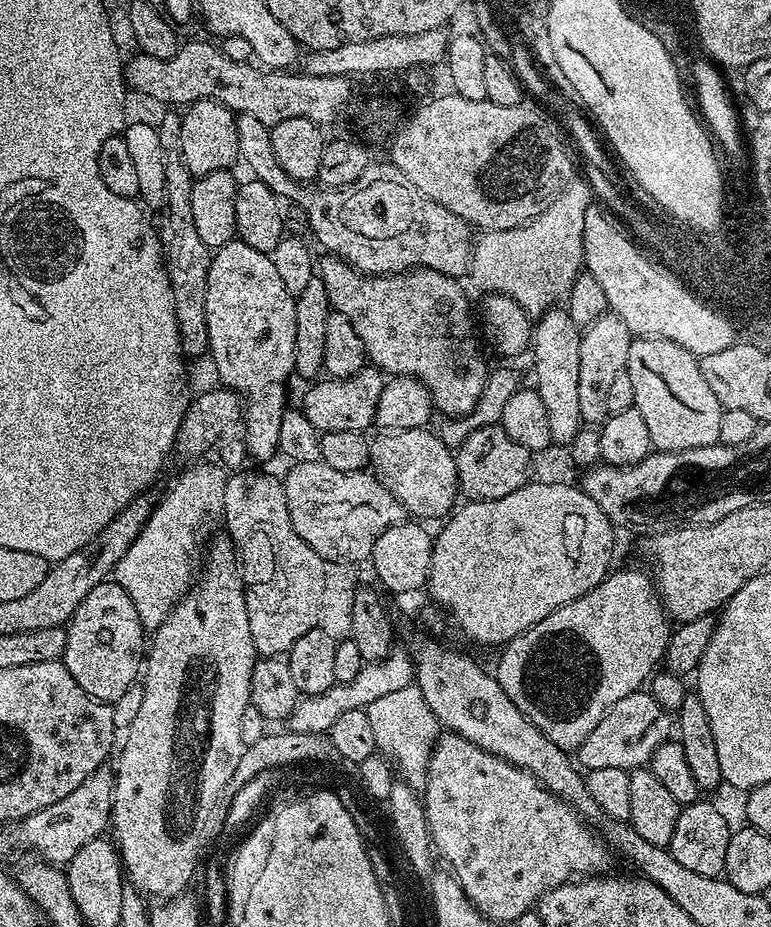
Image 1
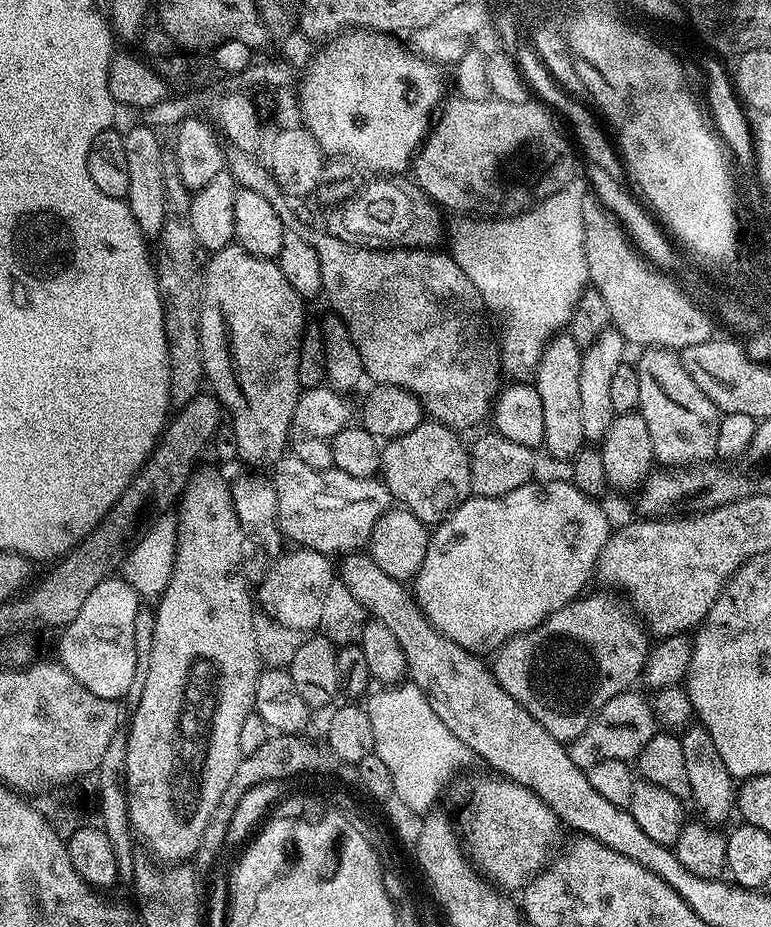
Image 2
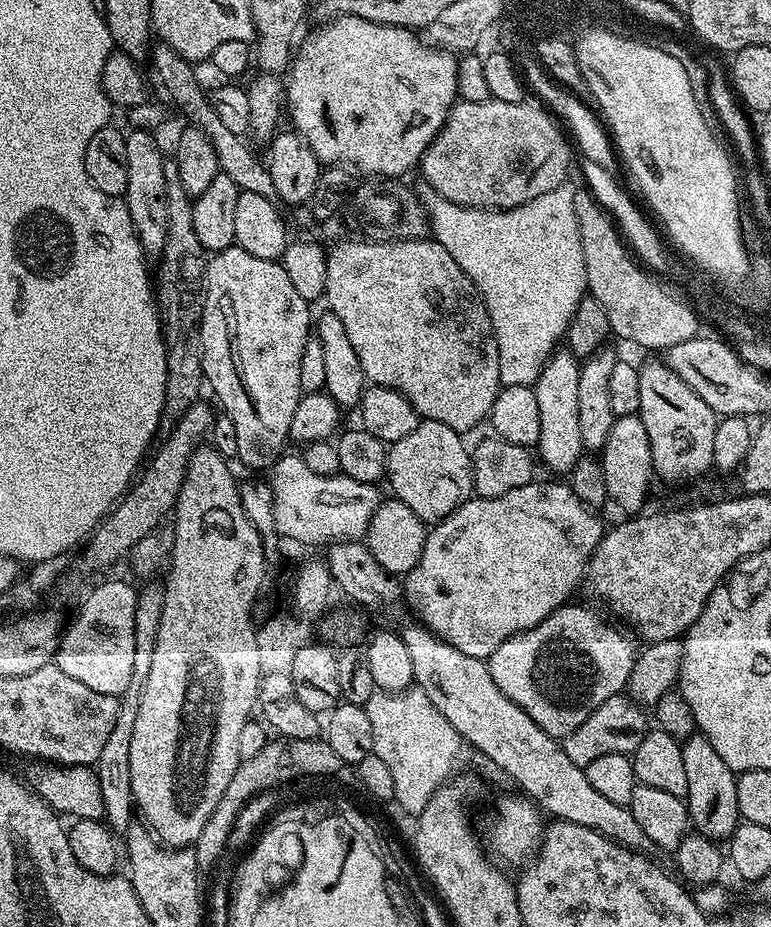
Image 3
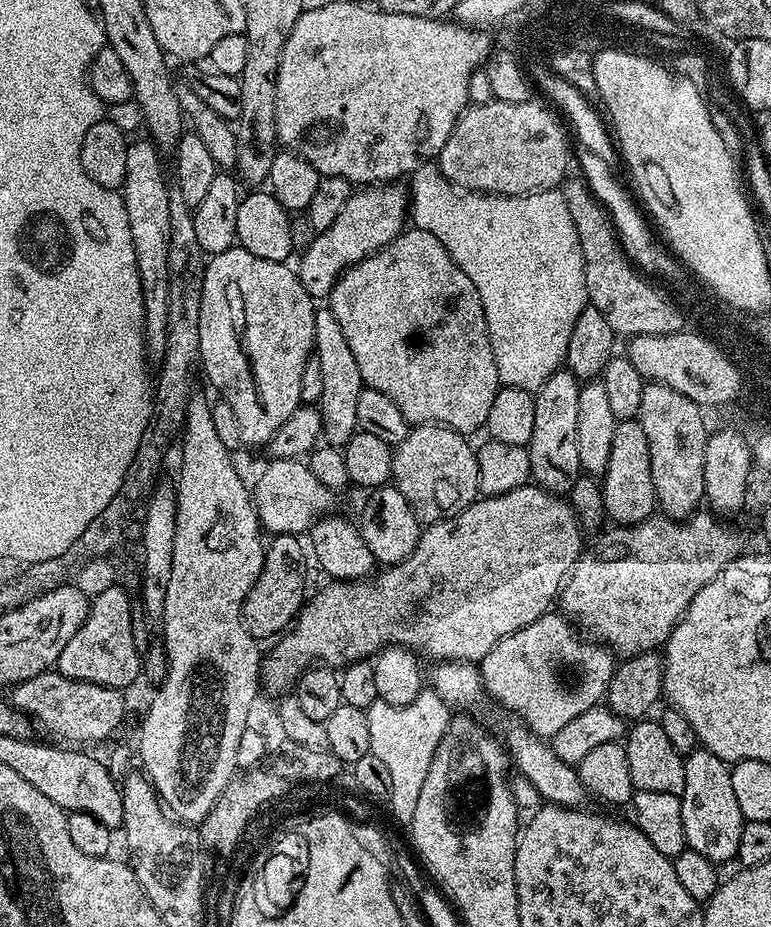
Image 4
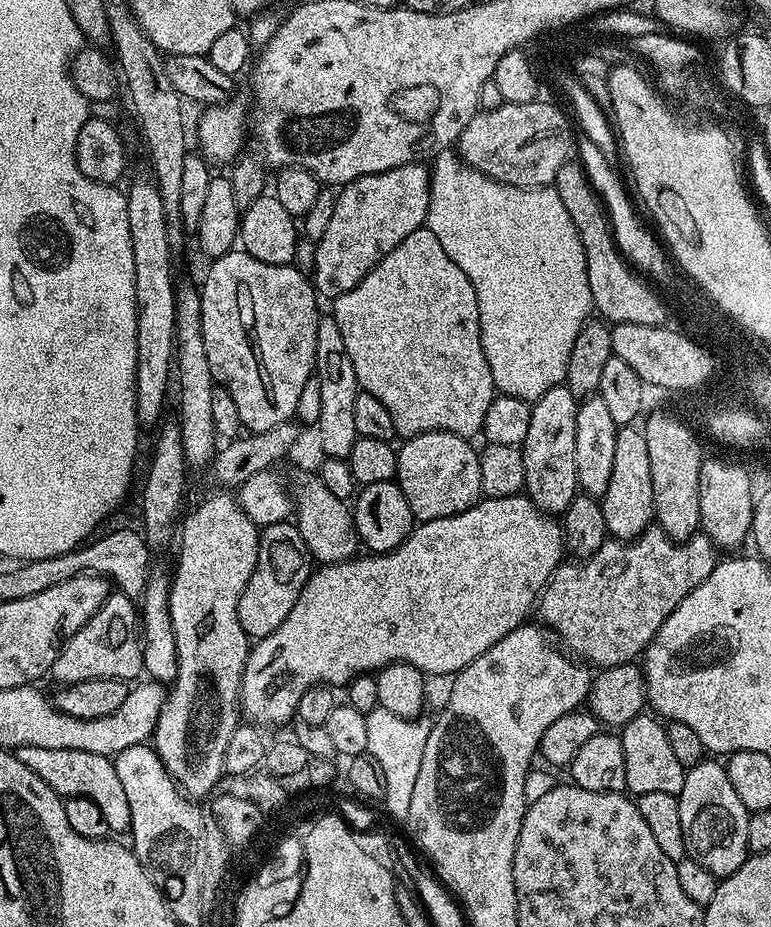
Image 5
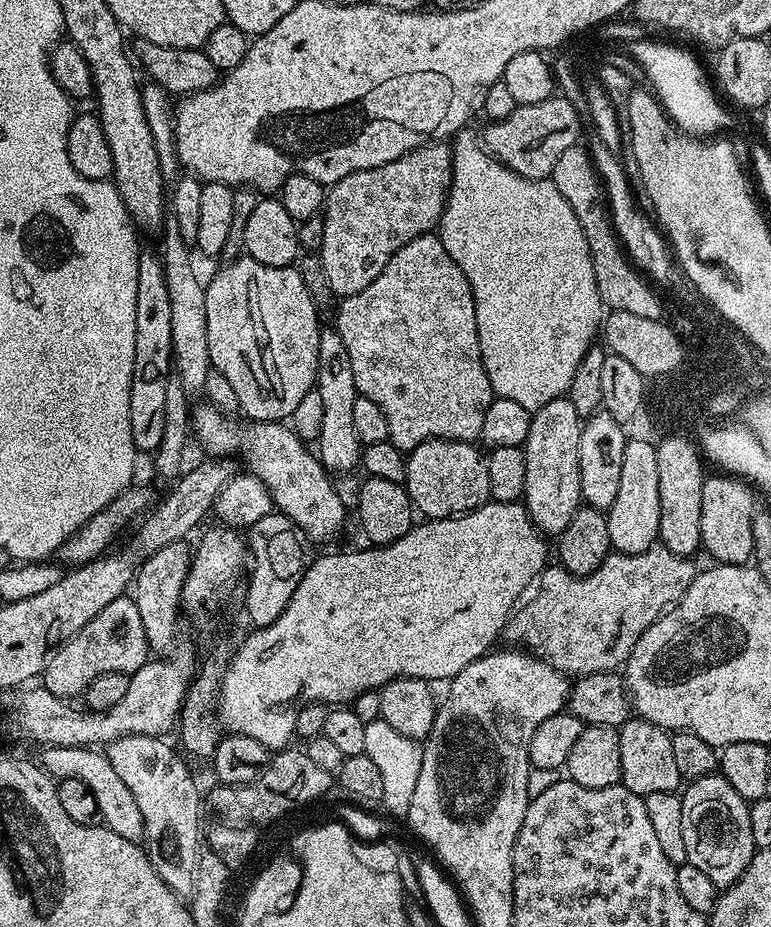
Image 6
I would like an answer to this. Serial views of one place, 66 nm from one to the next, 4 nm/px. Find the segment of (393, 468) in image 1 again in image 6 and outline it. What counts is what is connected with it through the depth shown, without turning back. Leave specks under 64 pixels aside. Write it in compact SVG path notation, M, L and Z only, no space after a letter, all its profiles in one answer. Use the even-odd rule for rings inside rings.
M427 440L417 446L406 459L406 478L404 487L412 500L412 507L421 517L429 520L449 520L452 516L462 516L465 512L473 512L490 500L490 474L487 459L476 449L477 445L463 440Z

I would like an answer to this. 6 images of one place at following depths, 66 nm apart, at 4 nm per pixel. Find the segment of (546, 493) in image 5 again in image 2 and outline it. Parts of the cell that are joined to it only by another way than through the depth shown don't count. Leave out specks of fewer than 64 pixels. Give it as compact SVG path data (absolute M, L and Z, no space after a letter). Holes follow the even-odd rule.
M557 334L542 350L542 358L534 373L538 398L542 398L542 415L546 434L543 447L564 462L571 461L586 441L582 434L582 414L579 411L578 377L582 374L582 345L567 334Z

